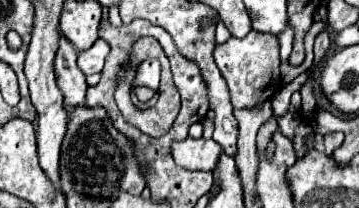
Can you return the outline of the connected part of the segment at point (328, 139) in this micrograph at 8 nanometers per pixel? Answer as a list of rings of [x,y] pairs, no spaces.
[[[331,133],[323,137],[323,145],[325,145],[325,155],[333,155],[333,151],[337,147],[341,147],[343,143],[343,133]]]

